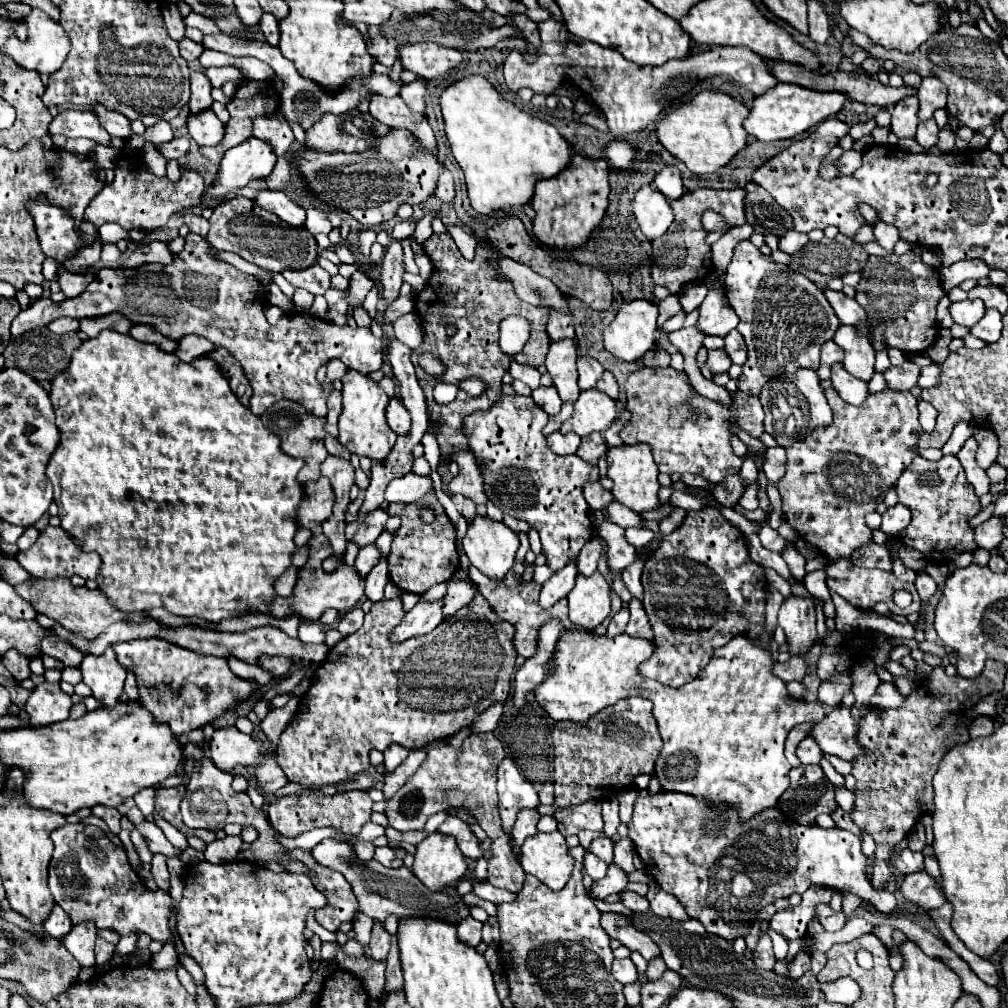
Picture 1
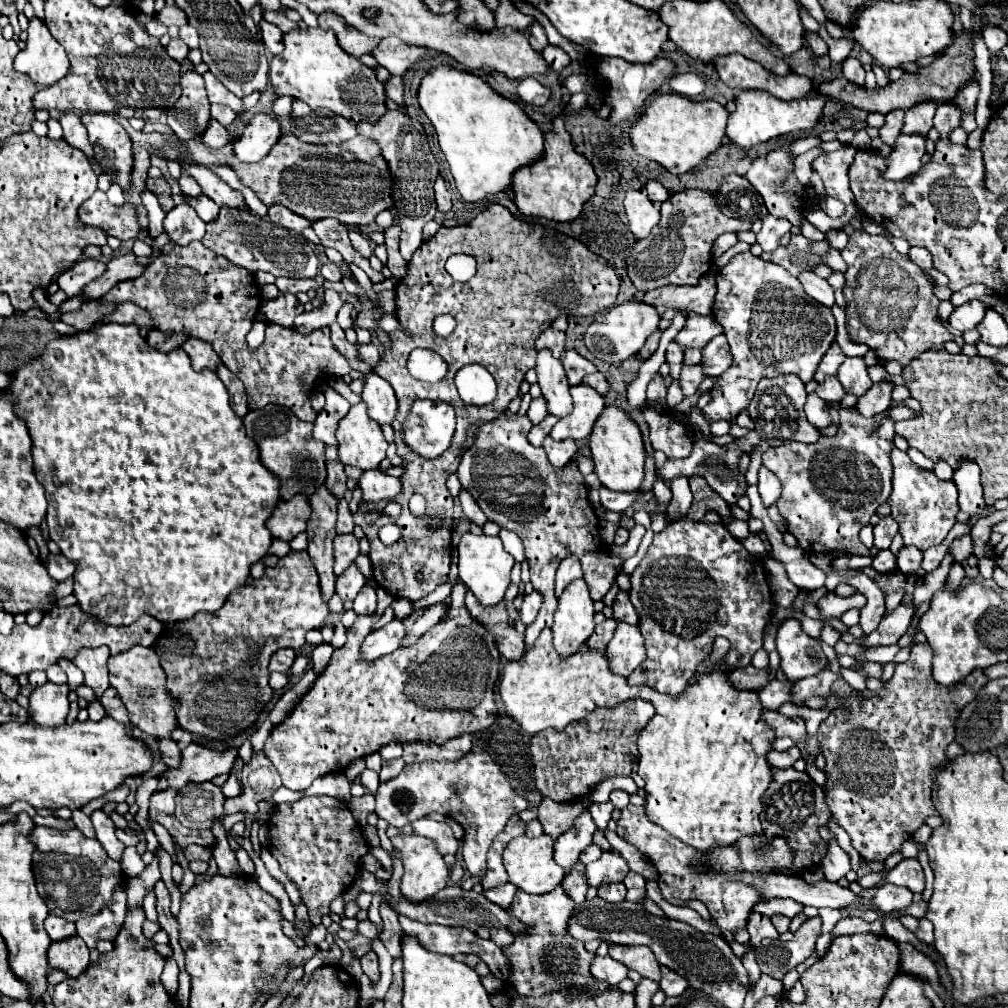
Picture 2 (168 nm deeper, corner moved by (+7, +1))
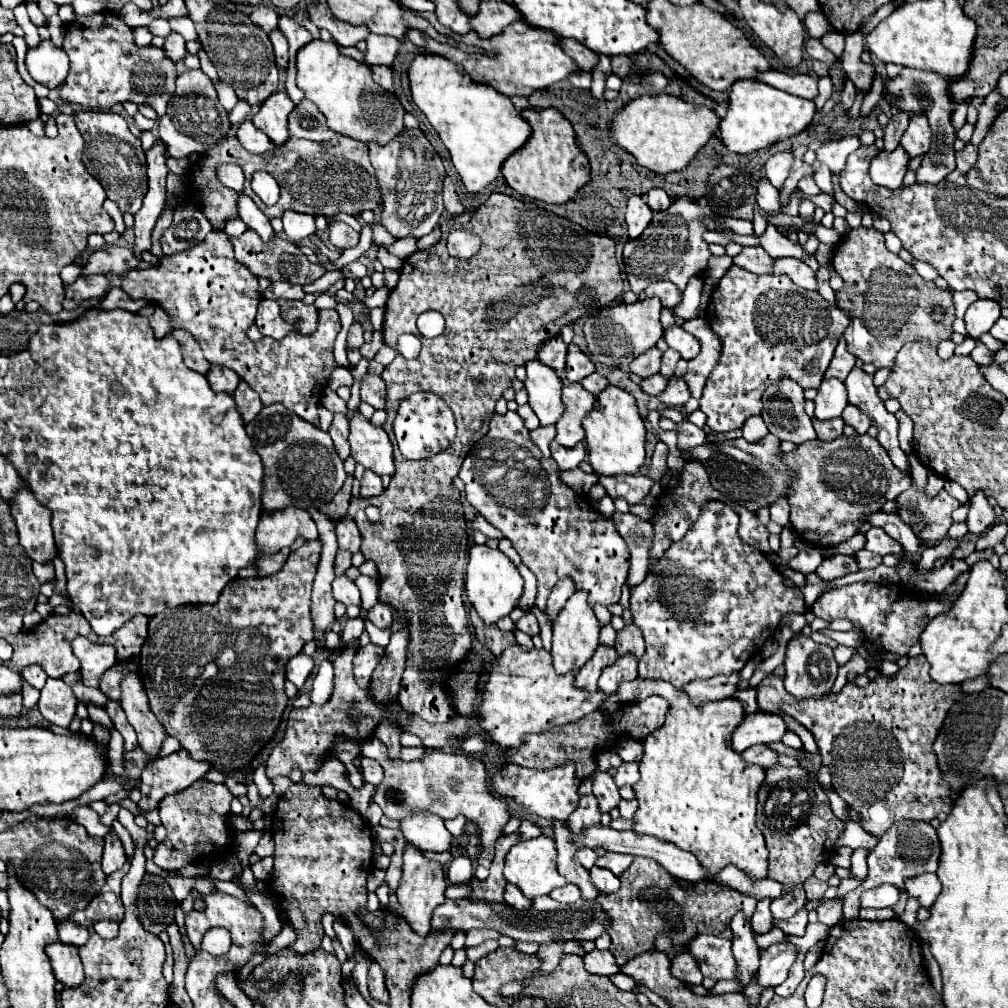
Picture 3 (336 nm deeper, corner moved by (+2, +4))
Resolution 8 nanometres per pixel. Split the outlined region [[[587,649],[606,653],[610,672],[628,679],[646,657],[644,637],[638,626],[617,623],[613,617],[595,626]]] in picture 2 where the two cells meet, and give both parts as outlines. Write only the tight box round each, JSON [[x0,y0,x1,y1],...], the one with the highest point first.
[[587,617,617,652],[605,623,646,679]]

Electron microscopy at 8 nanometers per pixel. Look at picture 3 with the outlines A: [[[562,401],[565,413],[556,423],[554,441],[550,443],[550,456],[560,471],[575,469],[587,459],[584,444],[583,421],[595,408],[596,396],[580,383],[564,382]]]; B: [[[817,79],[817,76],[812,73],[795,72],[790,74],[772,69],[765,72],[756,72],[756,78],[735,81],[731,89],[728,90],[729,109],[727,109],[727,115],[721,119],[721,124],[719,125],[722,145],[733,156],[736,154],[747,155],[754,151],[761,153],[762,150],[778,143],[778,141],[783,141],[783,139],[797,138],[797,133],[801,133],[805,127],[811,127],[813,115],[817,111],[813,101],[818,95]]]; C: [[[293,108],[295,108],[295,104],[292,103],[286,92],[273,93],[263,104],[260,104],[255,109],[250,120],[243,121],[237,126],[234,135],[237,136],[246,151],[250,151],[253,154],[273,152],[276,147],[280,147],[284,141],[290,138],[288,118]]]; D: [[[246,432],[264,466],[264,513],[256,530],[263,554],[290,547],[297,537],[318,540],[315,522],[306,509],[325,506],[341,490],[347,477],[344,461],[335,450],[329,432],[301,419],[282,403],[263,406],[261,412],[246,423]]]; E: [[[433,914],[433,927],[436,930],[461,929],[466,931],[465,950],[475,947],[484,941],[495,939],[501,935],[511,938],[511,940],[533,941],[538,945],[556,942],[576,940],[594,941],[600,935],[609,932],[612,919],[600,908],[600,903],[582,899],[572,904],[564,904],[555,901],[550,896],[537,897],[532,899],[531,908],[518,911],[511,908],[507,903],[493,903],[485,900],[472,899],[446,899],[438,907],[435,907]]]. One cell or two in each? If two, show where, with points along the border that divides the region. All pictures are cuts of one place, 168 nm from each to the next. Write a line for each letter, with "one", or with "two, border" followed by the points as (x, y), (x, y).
A: two, border (554, 441), (556, 440), (564, 446), (572, 446), (579, 441), (583, 442)
B: two, border (755, 78), (770, 84), (774, 88), (812, 100)
C: two, border (250, 119), (263, 133), (276, 146)
D: two, border (305, 510), (299, 506), (289, 505), (276, 510), (264, 511)
E: two, border (466, 932), (470, 928), (493, 928), (502, 934)

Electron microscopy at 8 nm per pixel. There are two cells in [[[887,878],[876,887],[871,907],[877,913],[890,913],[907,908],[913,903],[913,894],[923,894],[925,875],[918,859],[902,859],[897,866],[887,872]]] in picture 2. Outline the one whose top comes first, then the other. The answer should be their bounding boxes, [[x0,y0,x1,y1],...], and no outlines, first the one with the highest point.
[[885,859,925,894],[870,881,913,914]]

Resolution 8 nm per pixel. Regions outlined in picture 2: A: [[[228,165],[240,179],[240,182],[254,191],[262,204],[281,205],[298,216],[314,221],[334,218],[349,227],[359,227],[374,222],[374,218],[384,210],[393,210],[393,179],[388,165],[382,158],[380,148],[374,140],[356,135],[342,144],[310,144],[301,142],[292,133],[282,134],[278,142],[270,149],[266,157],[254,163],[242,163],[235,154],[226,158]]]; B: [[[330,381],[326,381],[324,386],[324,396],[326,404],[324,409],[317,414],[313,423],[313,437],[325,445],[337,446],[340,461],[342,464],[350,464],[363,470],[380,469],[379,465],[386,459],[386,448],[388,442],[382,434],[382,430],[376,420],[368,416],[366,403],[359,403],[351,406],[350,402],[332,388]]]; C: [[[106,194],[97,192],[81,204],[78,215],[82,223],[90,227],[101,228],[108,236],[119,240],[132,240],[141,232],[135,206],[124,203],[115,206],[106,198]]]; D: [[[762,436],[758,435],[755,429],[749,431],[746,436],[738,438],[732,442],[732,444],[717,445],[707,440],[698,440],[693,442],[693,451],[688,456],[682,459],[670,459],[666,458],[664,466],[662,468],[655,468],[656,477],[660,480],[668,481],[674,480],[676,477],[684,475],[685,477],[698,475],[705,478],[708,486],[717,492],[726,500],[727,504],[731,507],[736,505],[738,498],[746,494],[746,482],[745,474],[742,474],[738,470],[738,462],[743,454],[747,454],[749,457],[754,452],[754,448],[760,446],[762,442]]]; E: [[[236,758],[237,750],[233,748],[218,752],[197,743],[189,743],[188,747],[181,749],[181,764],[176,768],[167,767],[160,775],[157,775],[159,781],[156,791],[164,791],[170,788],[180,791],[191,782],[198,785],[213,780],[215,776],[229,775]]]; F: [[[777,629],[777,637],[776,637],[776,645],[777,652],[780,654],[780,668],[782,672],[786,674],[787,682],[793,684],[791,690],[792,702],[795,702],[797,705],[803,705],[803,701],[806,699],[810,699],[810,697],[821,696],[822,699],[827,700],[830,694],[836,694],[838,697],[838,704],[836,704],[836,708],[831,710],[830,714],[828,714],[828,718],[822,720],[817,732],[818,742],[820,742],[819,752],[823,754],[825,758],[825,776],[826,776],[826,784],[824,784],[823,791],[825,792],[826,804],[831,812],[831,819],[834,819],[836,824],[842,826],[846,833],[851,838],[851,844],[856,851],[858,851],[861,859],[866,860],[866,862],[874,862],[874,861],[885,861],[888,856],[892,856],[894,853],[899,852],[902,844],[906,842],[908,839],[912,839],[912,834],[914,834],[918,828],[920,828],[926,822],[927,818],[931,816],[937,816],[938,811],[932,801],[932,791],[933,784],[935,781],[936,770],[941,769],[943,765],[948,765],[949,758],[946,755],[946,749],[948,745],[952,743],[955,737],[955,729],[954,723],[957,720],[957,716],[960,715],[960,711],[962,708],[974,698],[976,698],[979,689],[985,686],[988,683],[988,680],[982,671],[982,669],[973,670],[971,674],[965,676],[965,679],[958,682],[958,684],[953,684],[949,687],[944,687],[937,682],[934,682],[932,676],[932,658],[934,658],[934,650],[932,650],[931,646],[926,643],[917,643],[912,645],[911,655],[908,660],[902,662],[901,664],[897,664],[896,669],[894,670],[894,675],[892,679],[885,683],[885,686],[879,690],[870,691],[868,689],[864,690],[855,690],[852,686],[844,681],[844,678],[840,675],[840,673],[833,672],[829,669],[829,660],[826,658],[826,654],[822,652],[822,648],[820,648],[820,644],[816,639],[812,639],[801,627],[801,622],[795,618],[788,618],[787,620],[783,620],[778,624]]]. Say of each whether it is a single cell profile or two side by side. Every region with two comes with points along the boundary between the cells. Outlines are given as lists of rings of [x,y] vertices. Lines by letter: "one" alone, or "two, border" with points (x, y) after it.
A: one
B: two, border (351, 406), (337, 424), (334, 435), (337, 439), (337, 445)
C: one
D: one
E: one
F: two, border (828, 669), (826, 668), (816, 675), (809, 675), (799, 679), (793, 684)

